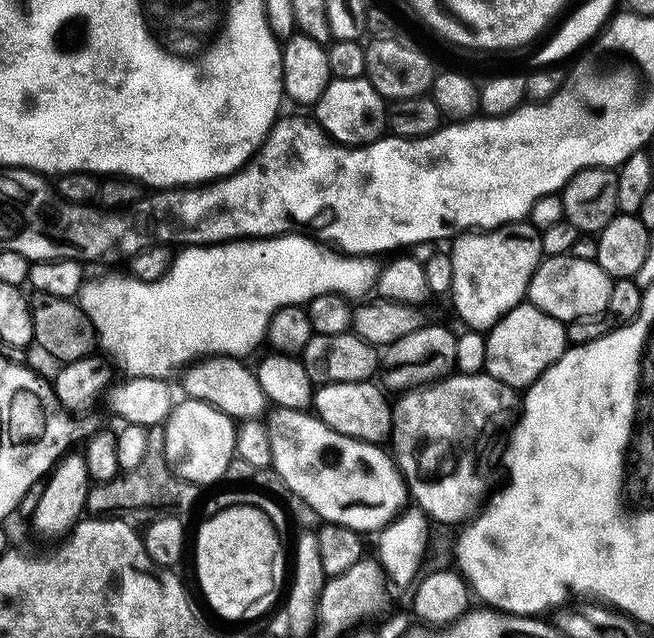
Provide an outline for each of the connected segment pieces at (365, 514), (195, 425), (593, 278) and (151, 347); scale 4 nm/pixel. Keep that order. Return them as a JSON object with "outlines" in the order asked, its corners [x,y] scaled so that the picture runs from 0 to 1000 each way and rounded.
{"outlines":[[[[457,639],[420,641],[416,654],[408,654],[413,680],[416,734],[424,740],[436,762],[456,777],[477,803],[485,803],[491,817],[521,821],[552,837],[580,835],[612,809],[619,795],[618,782],[627,777],[625,760],[612,759],[615,741],[606,732],[604,719],[580,696],[554,693],[506,674],[476,644]]],[[[281,624],[249,666],[254,724],[265,743],[301,762],[338,757],[346,734],[361,715],[362,666],[353,652],[307,627]]],[[[833,401],[810,436],[806,475],[823,480],[841,498],[864,505],[893,505],[930,489],[937,434],[920,423],[910,408],[867,401]]],[[[463,367],[381,373],[378,376],[358,376],[347,382],[281,386],[265,400],[263,415],[258,417],[255,429],[235,442],[211,439],[200,429],[191,429],[191,433],[159,433],[154,439],[130,437],[128,447],[124,448],[119,459],[119,475],[122,484],[131,492],[131,498],[138,498],[138,505],[144,511],[151,544],[154,547],[159,544],[196,582],[194,588],[197,591],[222,589],[223,592],[248,596],[258,588],[255,583],[263,583],[268,577],[271,580],[280,578],[283,574],[292,572],[307,561],[323,561],[326,558],[379,561],[379,556],[398,538],[401,541],[405,538],[413,498],[419,498],[419,492],[437,480],[443,480],[445,476],[465,480],[469,478],[471,472],[486,467],[492,461],[517,461],[528,467],[540,467],[538,464],[550,464],[544,467],[561,466],[564,462],[561,458],[564,456],[567,459],[573,453],[575,439],[581,434],[583,415],[580,412],[573,414],[575,411],[567,401],[528,398],[512,387],[503,386],[500,381],[480,376],[477,371]]]]}

